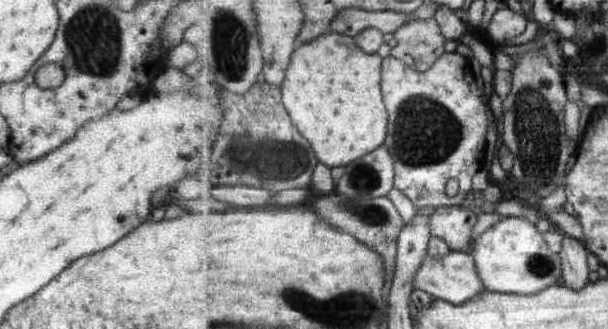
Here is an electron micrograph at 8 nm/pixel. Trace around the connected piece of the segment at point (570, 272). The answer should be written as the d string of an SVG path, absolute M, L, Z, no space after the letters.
M560 229L564 236L563 251L564 279L572 288L586 288L592 282L592 268L590 268L590 250L587 243Z

